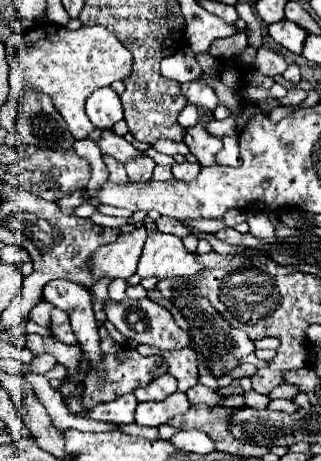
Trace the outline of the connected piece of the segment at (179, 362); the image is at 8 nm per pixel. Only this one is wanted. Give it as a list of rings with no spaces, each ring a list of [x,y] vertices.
[[[190,347],[182,351],[160,351],[160,355],[168,361],[168,373],[176,377],[178,391],[186,393],[190,387],[198,385],[198,361]]]

